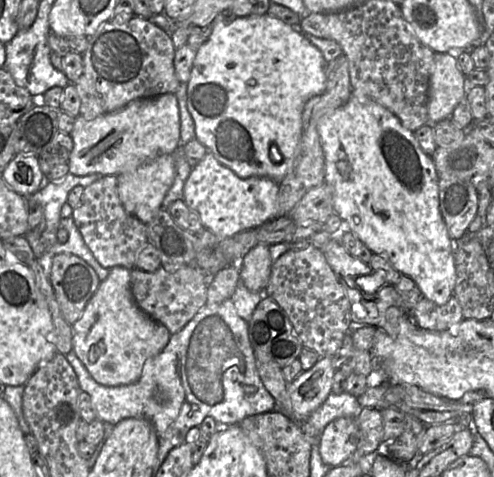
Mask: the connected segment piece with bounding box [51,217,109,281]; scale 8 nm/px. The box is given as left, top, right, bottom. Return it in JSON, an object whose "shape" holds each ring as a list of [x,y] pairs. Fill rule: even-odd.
{"shape":[[[71,217],[61,218],[60,227],[65,229],[68,234],[68,239],[65,243],[56,242],[51,251],[54,255],[72,254],[83,259],[96,273],[99,281],[103,281],[108,276],[107,269],[103,268],[94,258],[90,250],[85,245],[81,234],[79,233],[74,221]]]}

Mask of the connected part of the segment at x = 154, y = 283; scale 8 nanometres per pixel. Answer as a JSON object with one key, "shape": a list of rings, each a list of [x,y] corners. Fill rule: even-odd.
{"shape":[[[193,264],[181,266],[161,265],[154,272],[145,272],[133,268],[130,271],[130,290],[137,306],[151,318],[165,325],[172,335],[179,332],[206,305],[208,286],[213,276],[207,275],[200,267]]]}

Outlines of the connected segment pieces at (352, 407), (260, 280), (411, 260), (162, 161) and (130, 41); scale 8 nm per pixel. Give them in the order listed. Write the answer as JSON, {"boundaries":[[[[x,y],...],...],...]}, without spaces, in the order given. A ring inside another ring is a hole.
{"boundaries":[[[[331,393],[325,402],[314,411],[307,421],[318,431],[323,431],[332,421],[341,417],[357,418],[363,407],[357,398],[349,393]]],[[[259,243],[251,248],[241,260],[240,279],[252,292],[265,292],[269,283],[273,264],[269,246]]],[[[353,92],[351,93],[351,96],[350,96],[348,102],[344,106],[334,110],[332,113],[328,114],[328,115],[322,116],[318,120],[317,131],[318,131],[320,140],[321,140],[321,145],[322,145],[324,157],[325,157],[325,183],[327,183],[332,189],[333,206],[334,206],[335,212],[341,217],[342,220],[345,220],[349,224],[351,232],[353,232],[353,234],[355,236],[357,236],[357,238],[360,241],[362,241],[372,251],[372,253],[385,257],[392,264],[392,266],[396,270],[399,271],[399,273],[410,277],[417,284],[417,286],[419,287],[424,298],[432,301],[433,303],[435,303],[436,305],[439,305],[439,306],[446,304],[448,302],[448,300],[454,295],[454,289],[455,289],[455,284],[456,284],[454,240],[450,238],[446,224],[445,224],[442,214],[440,212],[440,208],[439,208],[439,177],[438,177],[438,174],[437,174],[437,171],[435,168],[435,164],[434,164],[431,156],[426,154],[422,150],[416,137],[414,136],[414,133],[412,131],[410,131],[408,128],[404,127],[403,124],[401,123],[400,119],[395,114],[393,114],[390,110],[388,110],[386,107],[371,100],[370,98],[357,98],[353,94]]],[[[173,153],[159,155],[132,172],[117,175],[117,194],[124,210],[142,223],[148,224],[161,209],[162,201],[173,184],[175,174]]],[[[134,15],[122,24],[112,21],[103,24],[88,37],[87,49],[82,54],[83,71],[74,83],[80,98],[80,115],[94,119],[137,99],[175,94],[180,84],[174,68],[175,51],[170,32],[149,19]]]]}

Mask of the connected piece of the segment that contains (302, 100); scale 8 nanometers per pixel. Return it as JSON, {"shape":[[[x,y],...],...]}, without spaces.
{"shape":[[[269,14],[234,17],[228,21],[219,21],[212,25],[211,35],[207,41],[196,50],[191,76],[187,82],[187,108],[195,123],[195,139],[198,139],[215,158],[229,167],[240,178],[253,176],[267,177],[280,183],[291,171],[295,158],[299,153],[302,134],[302,115],[306,102],[312,97],[324,93],[327,82],[326,67],[328,62],[321,51],[314,46],[298,27],[293,27]]]}

